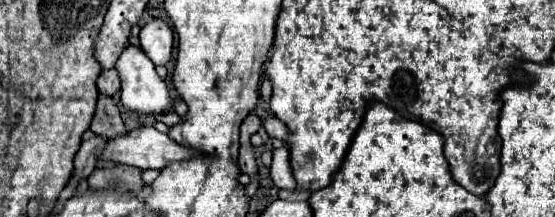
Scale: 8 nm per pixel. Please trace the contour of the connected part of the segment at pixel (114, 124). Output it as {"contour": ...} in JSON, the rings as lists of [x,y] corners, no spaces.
{"contour":[[[106,95],[98,97],[98,105],[90,123],[90,131],[94,131],[96,135],[104,135],[104,137],[118,137],[126,133],[122,119],[120,119],[120,111],[110,97]]]}

